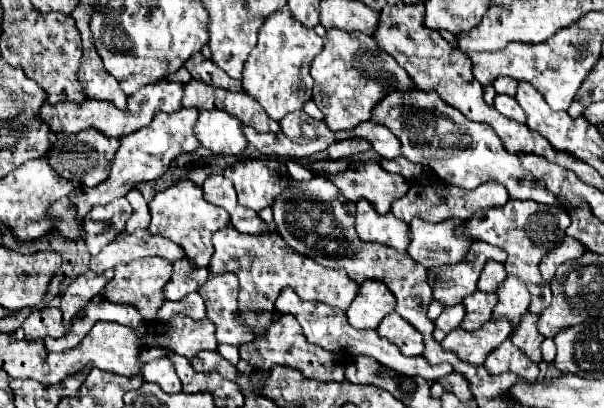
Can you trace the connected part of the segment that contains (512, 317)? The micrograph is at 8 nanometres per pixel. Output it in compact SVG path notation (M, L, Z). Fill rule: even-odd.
M508 276L502 282L502 286L498 286L496 294L498 294L498 304L494 308L492 318L508 318L516 326L530 304L530 292L526 284L520 278Z

